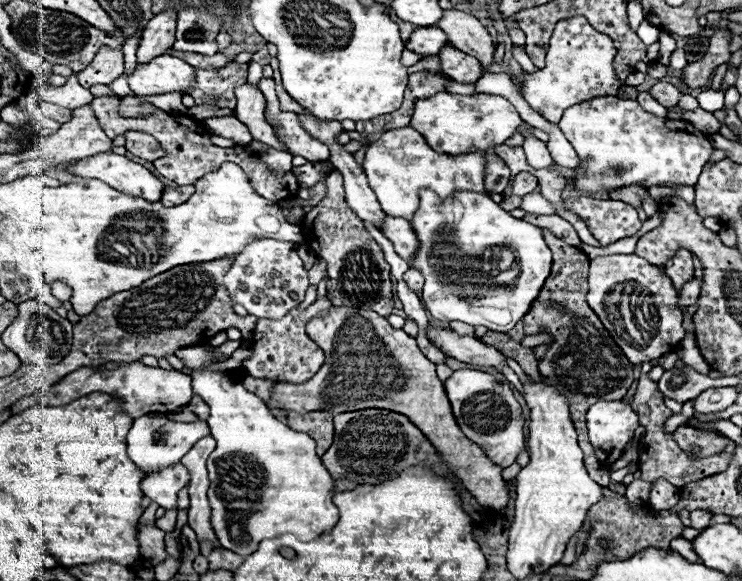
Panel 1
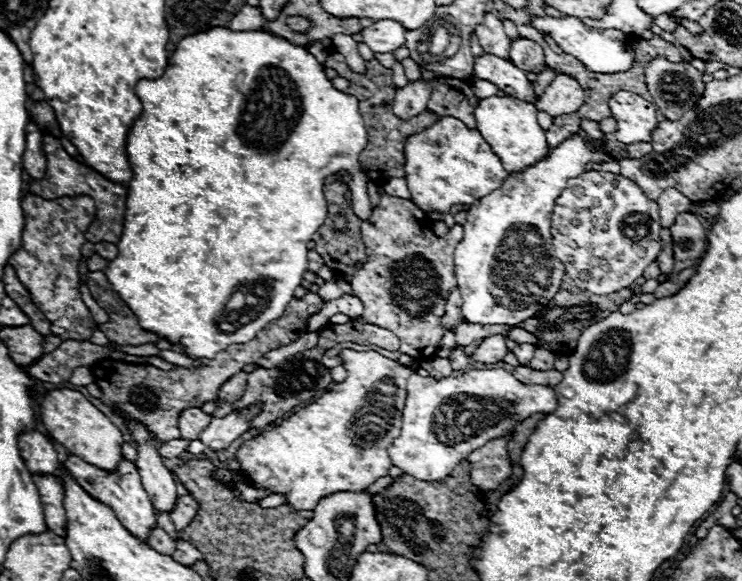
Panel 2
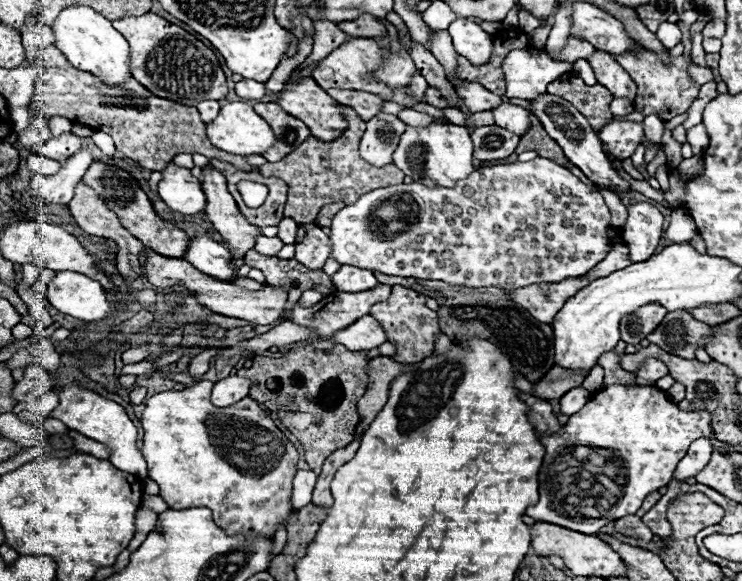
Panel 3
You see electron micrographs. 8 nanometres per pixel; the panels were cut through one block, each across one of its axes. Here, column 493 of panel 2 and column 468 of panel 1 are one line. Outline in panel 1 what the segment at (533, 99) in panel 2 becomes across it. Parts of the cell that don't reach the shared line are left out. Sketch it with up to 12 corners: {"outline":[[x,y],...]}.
{"outline":[[452,44],[438,54],[442,72],[454,82],[472,84],[482,64]]}

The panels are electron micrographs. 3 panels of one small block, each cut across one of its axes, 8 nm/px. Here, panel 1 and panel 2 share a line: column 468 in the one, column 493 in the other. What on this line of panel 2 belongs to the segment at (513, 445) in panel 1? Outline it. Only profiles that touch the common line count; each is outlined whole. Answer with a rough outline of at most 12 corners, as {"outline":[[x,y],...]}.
{"outline":[[506,370],[412,374],[390,460],[442,480],[556,392]]}

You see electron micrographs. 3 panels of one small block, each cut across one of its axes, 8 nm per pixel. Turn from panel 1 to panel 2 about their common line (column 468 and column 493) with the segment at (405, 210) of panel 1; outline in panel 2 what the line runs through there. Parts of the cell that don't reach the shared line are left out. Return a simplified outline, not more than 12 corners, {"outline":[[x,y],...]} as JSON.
{"outline":[[446,116],[404,144],[424,212],[474,204],[508,172]]}

